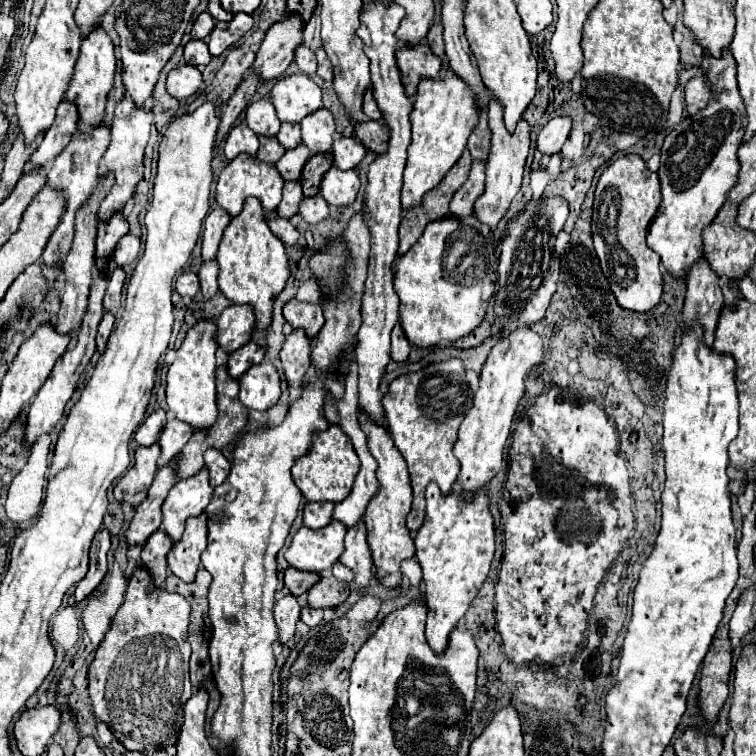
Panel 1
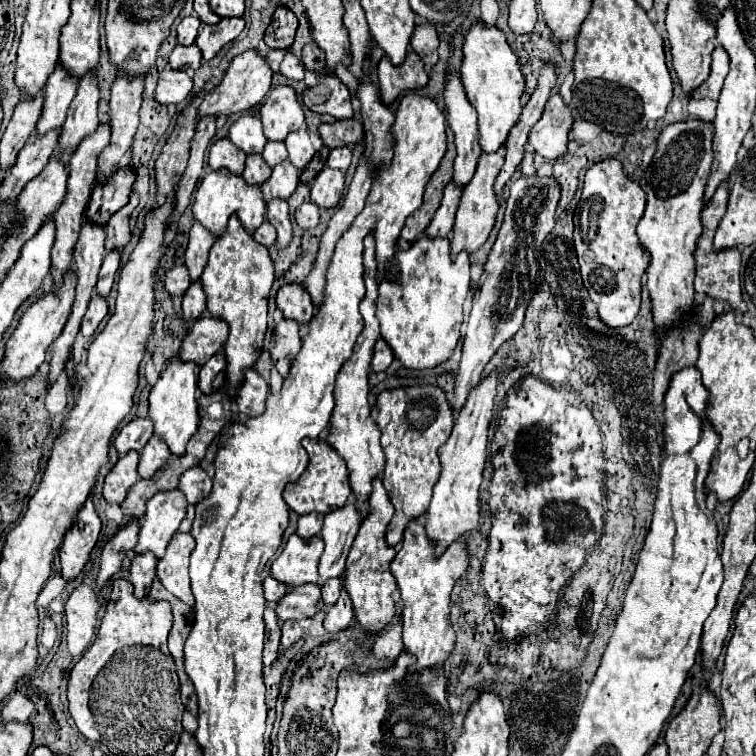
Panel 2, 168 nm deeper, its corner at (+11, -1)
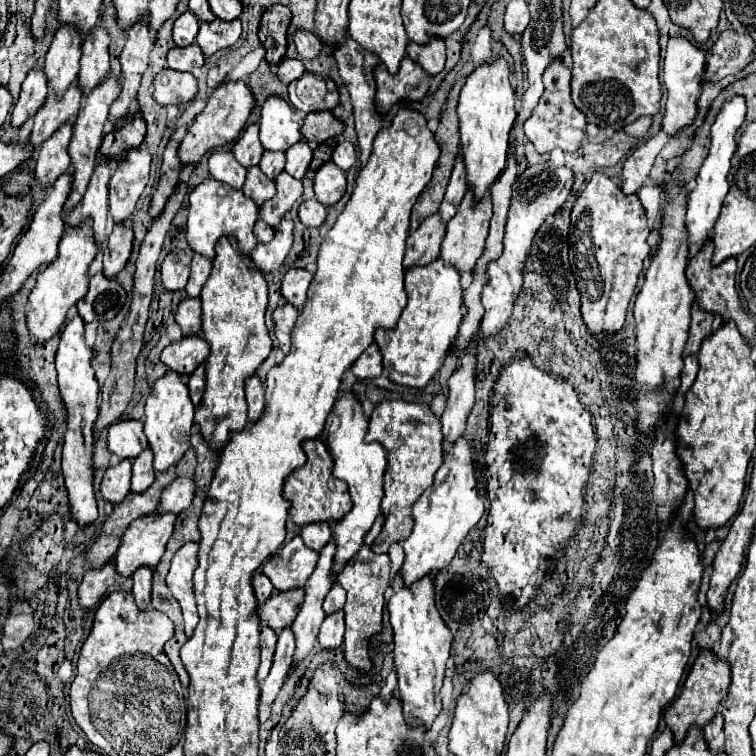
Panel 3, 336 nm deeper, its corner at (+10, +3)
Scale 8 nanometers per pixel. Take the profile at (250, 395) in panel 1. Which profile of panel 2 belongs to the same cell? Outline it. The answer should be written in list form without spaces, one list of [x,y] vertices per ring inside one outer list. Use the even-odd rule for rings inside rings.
[[[245,369],[245,381],[239,387],[237,393],[237,409],[245,413],[247,417],[257,417],[265,411],[265,399],[267,399],[269,387],[265,379],[255,369]]]

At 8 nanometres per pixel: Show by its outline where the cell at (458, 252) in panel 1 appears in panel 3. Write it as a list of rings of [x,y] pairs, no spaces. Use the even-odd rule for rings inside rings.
[[[442,259],[430,265],[418,265],[406,269],[406,293],[408,305],[404,307],[394,329],[378,329],[374,341],[350,367],[358,379],[374,379],[382,373],[382,363],[392,381],[406,387],[424,387],[434,373],[442,367],[446,353],[456,341],[458,327],[462,323],[462,285],[460,273],[454,267],[446,267]]]

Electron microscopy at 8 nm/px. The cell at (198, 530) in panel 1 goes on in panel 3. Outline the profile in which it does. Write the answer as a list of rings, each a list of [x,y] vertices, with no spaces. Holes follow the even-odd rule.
[[[190,541],[190,543],[182,545],[182,549],[178,549],[178,553],[174,555],[170,571],[166,575],[166,585],[182,607],[184,629],[186,629],[188,637],[192,635],[192,631],[198,623],[196,601],[194,601],[194,585],[192,585],[192,573],[198,565],[196,555],[198,555],[198,543]]]

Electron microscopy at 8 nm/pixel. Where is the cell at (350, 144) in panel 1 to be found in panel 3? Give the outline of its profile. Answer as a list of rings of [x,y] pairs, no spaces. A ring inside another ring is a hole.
[[[348,141],[338,143],[338,147],[332,153],[332,163],[336,163],[342,171],[348,171],[356,163],[356,147]]]

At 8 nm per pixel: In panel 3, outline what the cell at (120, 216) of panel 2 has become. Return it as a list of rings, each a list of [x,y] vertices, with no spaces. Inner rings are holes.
[[[142,143],[128,151],[128,157],[118,163],[112,179],[110,179],[110,201],[108,213],[112,223],[118,225],[128,219],[148,183],[150,173],[150,153],[148,147]]]

